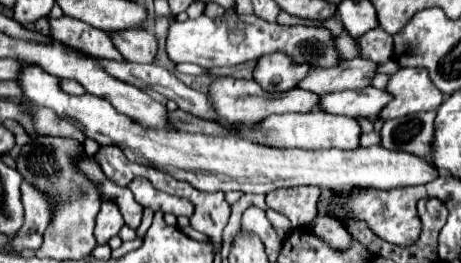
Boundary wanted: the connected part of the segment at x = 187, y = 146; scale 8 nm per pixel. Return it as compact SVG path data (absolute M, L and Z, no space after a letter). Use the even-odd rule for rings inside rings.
M20 61L20 73L16 81L22 89L22 95L32 105L56 111L60 117L68 119L86 137L98 141L100 145L116 145L128 159L158 167L176 179L192 183L200 191L244 191L266 195L268 191L296 185L316 185L320 189L328 187L332 191L348 191L352 187L374 187L388 191L398 187L424 185L442 175L442 171L436 169L436 165L432 165L426 157L406 151L390 151L382 145L358 147L356 151L304 151L266 147L234 135L212 137L192 135L184 131L144 131L138 123L132 123L126 115L120 115L106 99L88 93L70 95L62 91L60 77L44 71L34 63Z

